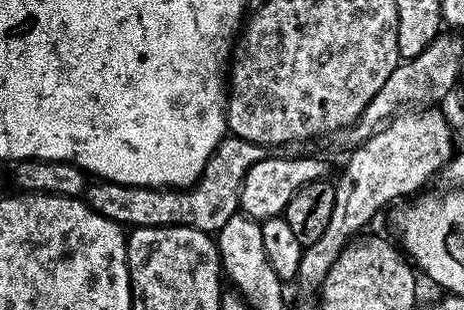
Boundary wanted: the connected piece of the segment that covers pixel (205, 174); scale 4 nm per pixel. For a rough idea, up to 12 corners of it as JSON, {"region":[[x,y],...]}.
{"region":[[229,134],[196,184],[93,182],[83,197],[111,222],[194,227],[238,215],[264,144]]}

